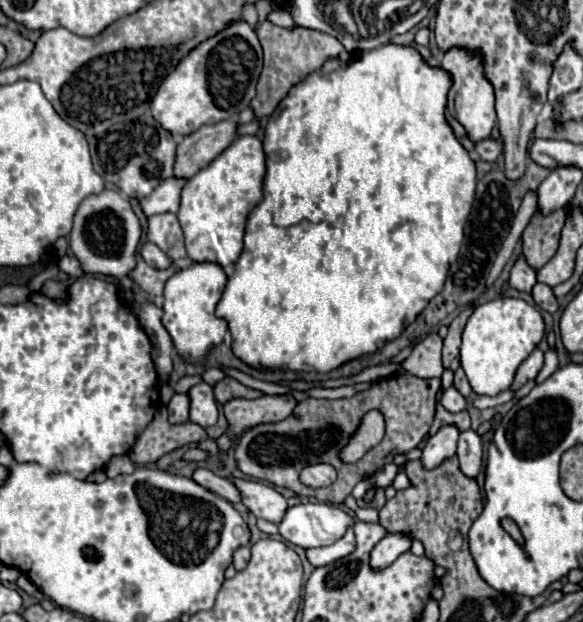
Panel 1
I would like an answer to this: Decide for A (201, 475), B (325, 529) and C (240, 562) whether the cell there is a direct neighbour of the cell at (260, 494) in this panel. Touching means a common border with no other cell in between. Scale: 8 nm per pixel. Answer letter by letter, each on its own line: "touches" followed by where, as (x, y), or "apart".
A: touches (236, 488)
B: touches (283, 515)
C: apart

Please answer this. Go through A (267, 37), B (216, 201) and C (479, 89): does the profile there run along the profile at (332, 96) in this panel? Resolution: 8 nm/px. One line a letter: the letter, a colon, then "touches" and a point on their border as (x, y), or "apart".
A: touches (300, 80)
B: touches (256, 204)
C: touches (450, 88)

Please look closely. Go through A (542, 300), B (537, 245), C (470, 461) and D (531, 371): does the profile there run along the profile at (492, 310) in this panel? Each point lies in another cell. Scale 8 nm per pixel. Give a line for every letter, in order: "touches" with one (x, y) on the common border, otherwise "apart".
A: touches (539, 309)
B: apart
C: apart
D: touches (518, 366)

